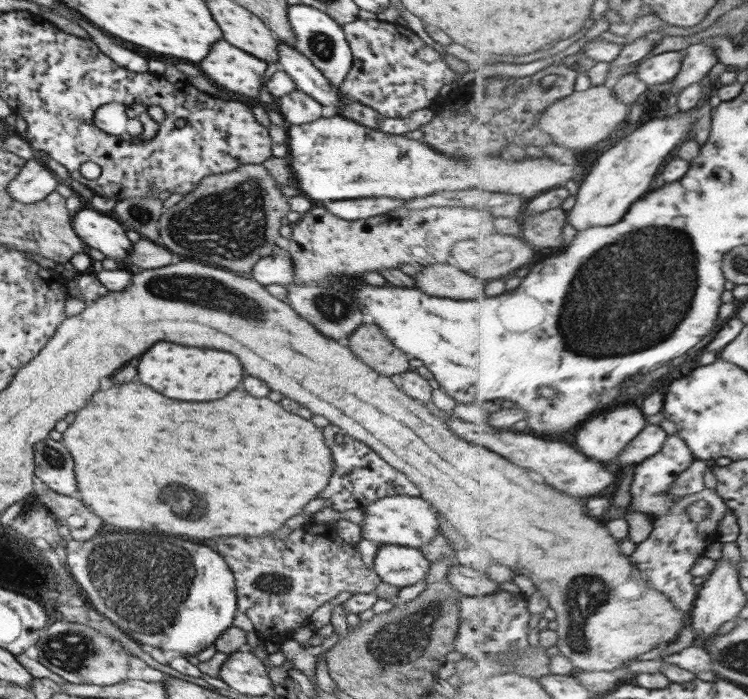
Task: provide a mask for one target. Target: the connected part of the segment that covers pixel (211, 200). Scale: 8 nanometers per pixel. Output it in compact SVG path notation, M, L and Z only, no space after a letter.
M243 164L230 172L206 176L176 205L164 209L159 220L159 242L180 259L206 262L248 275L256 263L275 253L282 218L291 208L288 197L264 165Z

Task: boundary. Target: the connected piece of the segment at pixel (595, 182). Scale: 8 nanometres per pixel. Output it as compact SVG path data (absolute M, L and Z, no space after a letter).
M698 109L680 111L672 117L665 116L642 123L641 127L598 158L594 170L580 183L577 202L569 213L569 220L578 232L622 222L634 204L652 192L652 184L658 172L663 170L670 158L676 157L676 152L684 142L694 138Z

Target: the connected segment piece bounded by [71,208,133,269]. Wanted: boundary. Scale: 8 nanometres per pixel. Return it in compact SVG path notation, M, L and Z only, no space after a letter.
M81 208L72 216L71 225L88 247L113 258L121 268L132 269L127 256L133 242L127 237L126 228L113 215Z

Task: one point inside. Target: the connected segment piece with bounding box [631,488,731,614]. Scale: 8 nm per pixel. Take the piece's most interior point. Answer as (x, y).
(667, 559)

